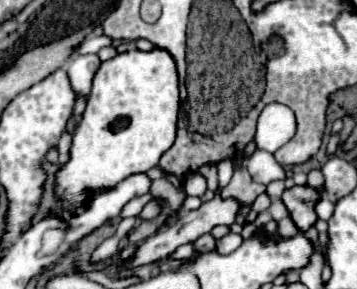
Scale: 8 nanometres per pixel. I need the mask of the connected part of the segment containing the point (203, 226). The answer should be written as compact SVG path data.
M230 159L223 160L216 164L217 174L218 174L218 190L214 194L212 200L208 202L202 202L202 206L198 210L190 210L190 212L182 212L178 216L176 222L172 222L166 230L160 230L158 234L146 238L144 242L138 244L138 252L134 252L134 260L120 260L122 266L126 268L138 268L138 264L152 264L152 262L158 262L160 258L166 258L168 254L172 254L178 246L182 244L188 244L188 242L194 242L198 236L202 234L208 234L214 226L220 226L220 224L234 224L236 222L236 214L238 214L238 200L234 198L222 198L220 195L221 190L227 185L231 180L234 166Z

